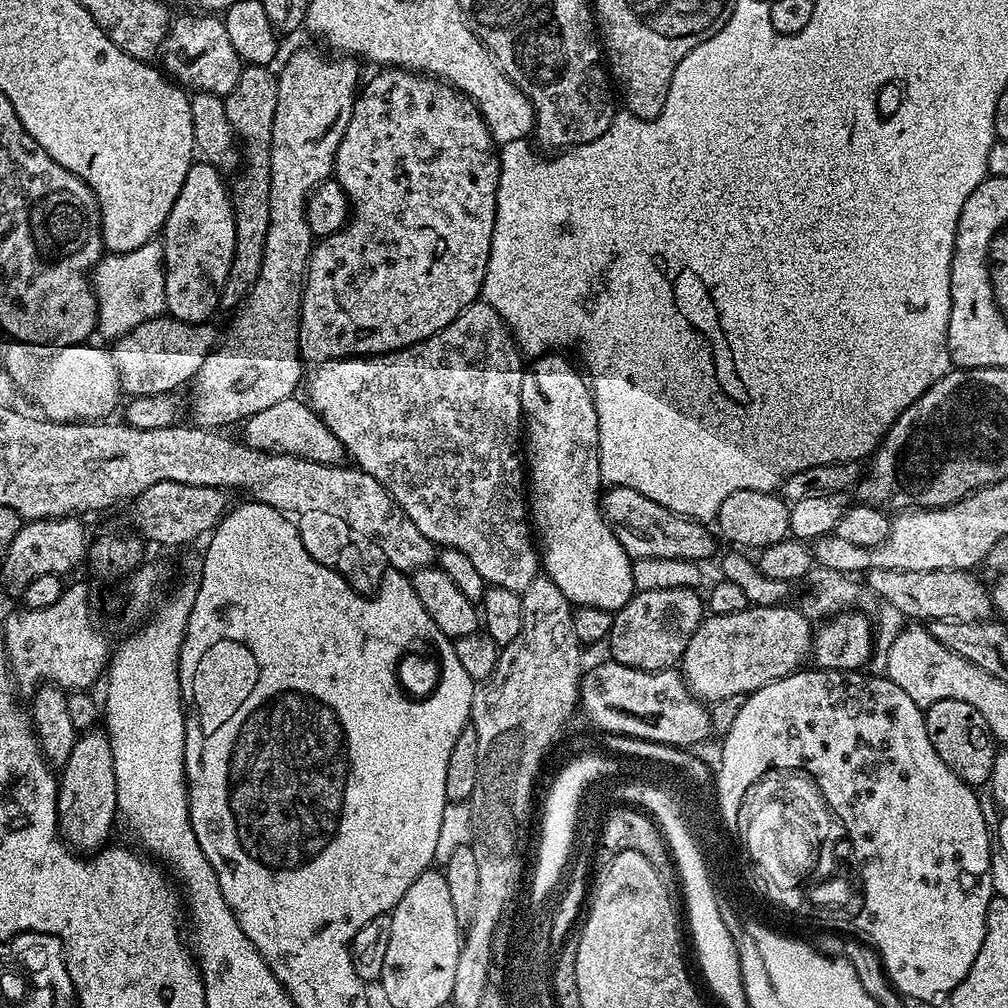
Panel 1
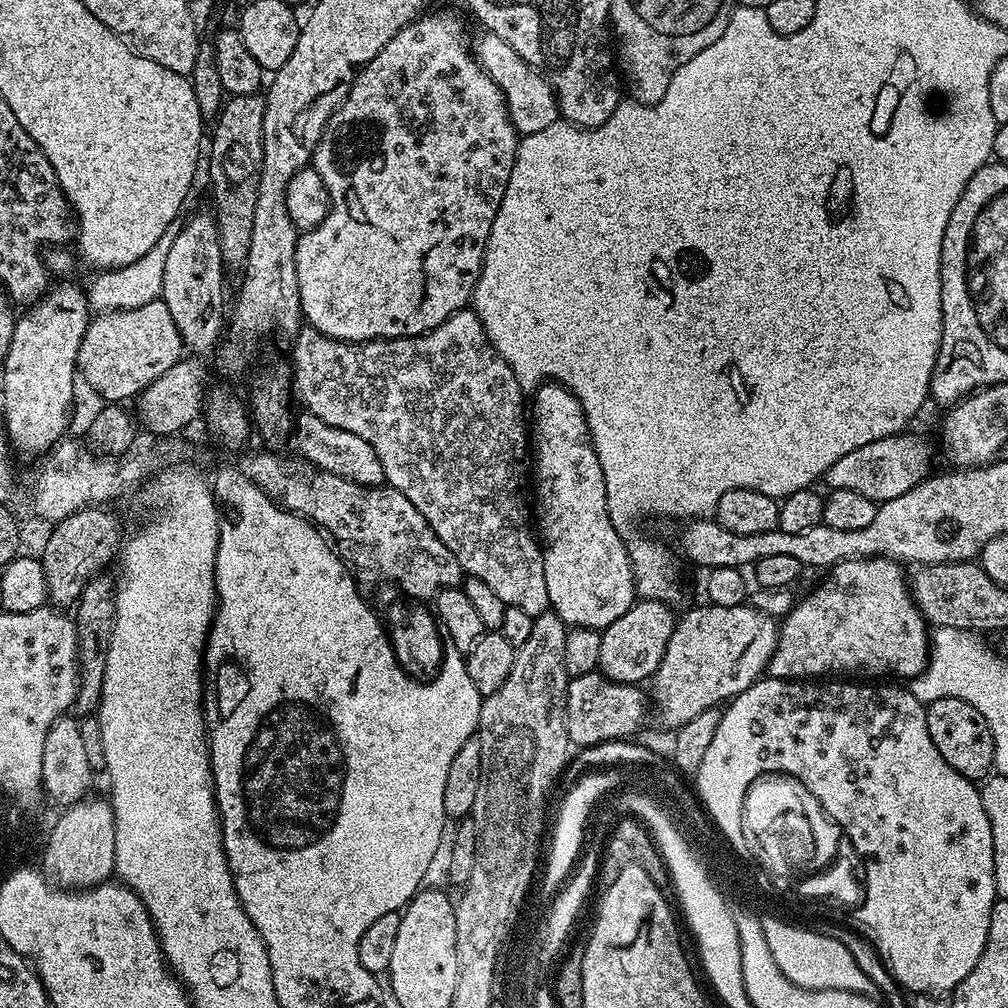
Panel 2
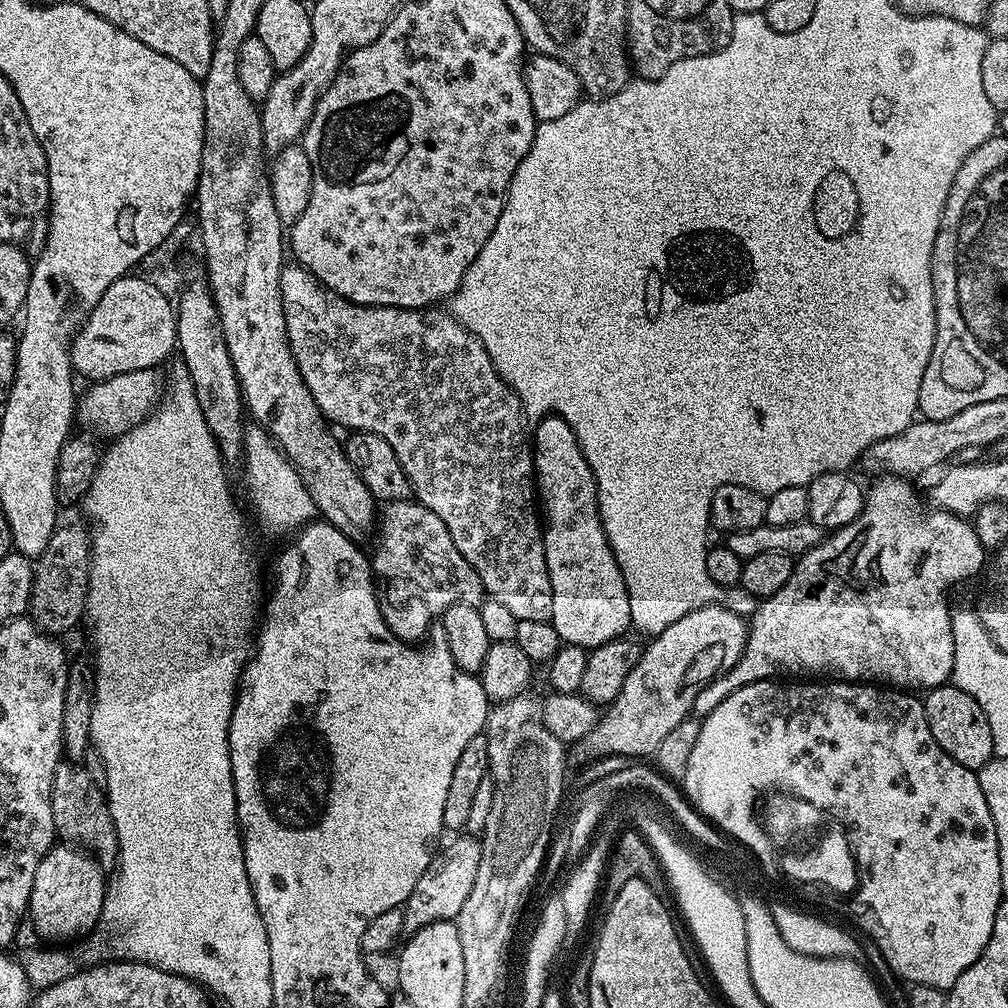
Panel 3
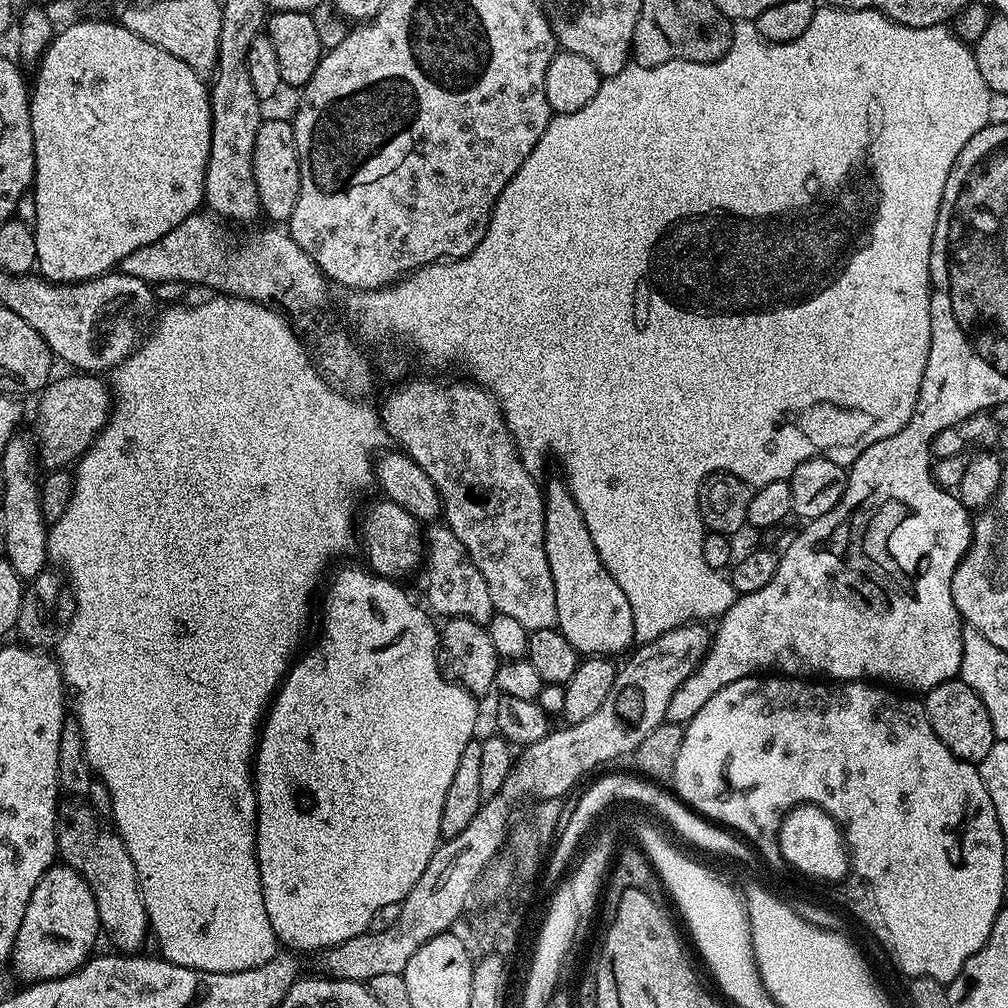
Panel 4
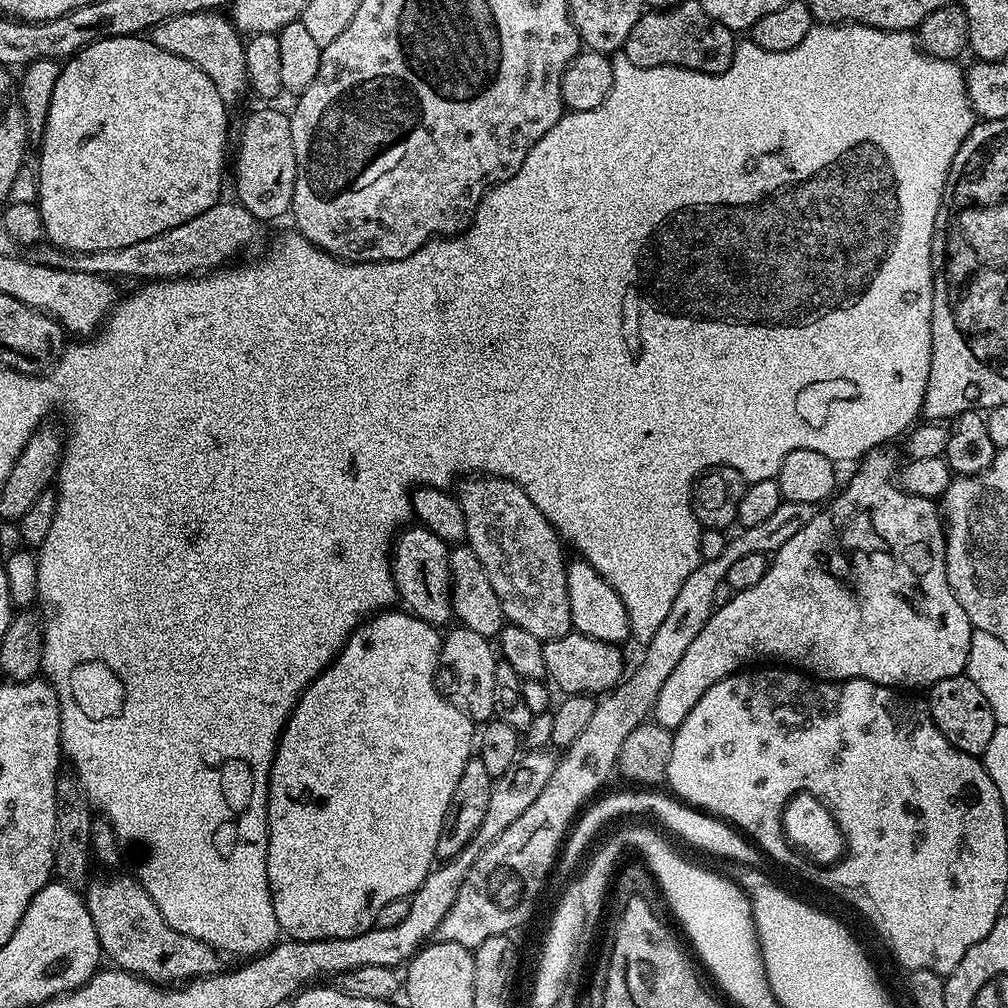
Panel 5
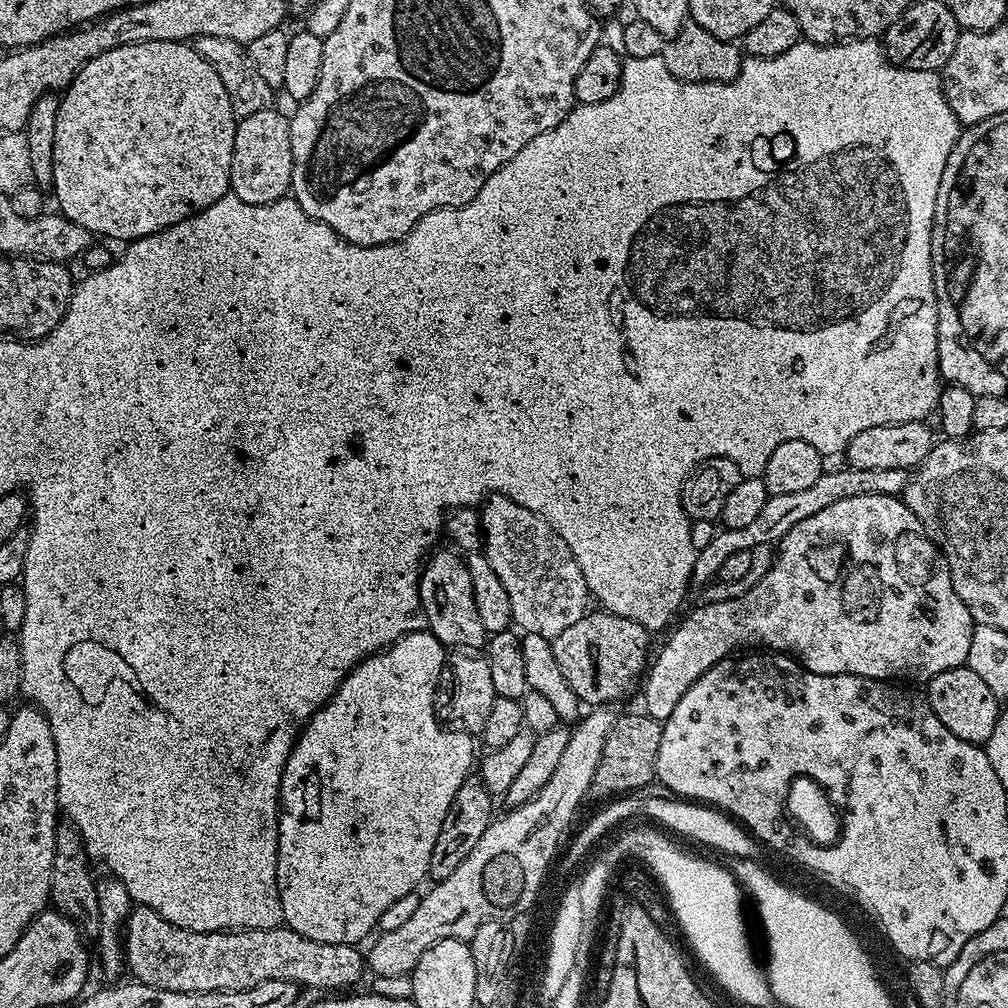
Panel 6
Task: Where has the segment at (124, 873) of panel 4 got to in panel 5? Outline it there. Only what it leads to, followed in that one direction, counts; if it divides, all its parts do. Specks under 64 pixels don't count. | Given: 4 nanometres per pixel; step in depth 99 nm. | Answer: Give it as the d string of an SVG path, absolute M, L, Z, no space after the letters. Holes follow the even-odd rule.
M108 874L103 877L105 880L89 879L86 884L88 892L83 893L84 904L90 910L90 918L94 922L94 930L98 934L101 953L107 959L109 956L112 959L109 961L115 967L119 968L121 972L132 972L141 980L148 980L151 984L161 986L179 986L187 981L198 980L221 971L221 953L206 942L190 938L178 930L174 930L174 926L170 926L166 922L166 918L162 918L158 906L154 906L150 894L146 894L139 879L132 877L131 880L128 876L120 875Z

